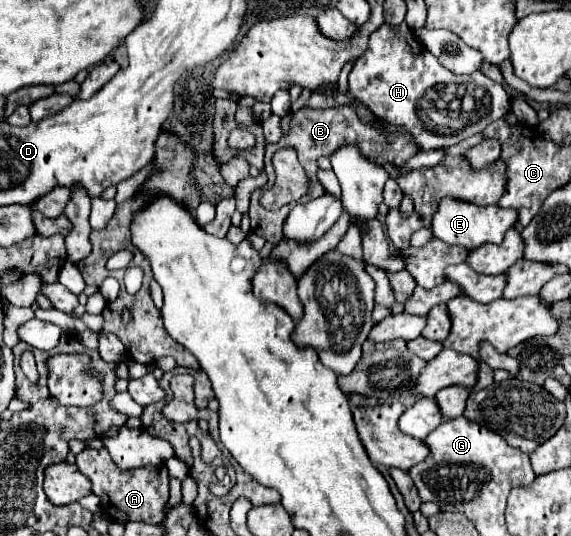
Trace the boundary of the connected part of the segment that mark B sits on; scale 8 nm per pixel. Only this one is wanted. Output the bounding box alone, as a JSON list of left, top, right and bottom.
[265,105,419,199]

